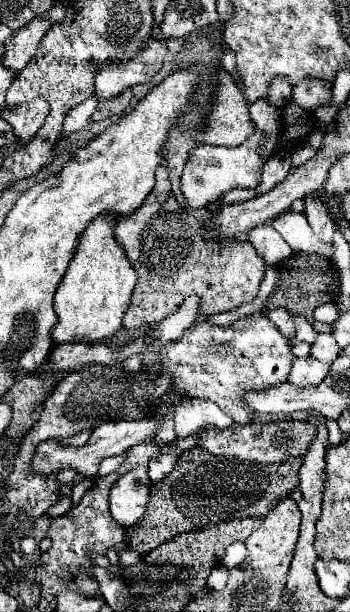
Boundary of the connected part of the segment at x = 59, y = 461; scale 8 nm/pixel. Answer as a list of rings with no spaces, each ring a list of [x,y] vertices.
[[[150,417],[150,419],[140,419],[140,421],[114,421],[114,423],[102,423],[98,425],[92,435],[90,435],[90,443],[86,443],[84,447],[70,447],[70,445],[58,445],[56,441],[46,441],[42,443],[36,453],[34,453],[34,469],[38,473],[54,473],[58,469],[74,469],[84,477],[94,477],[98,471],[98,463],[106,457],[112,455],[122,455],[126,449],[130,449],[136,443],[146,443],[152,439],[154,431],[158,427],[158,417]]]

